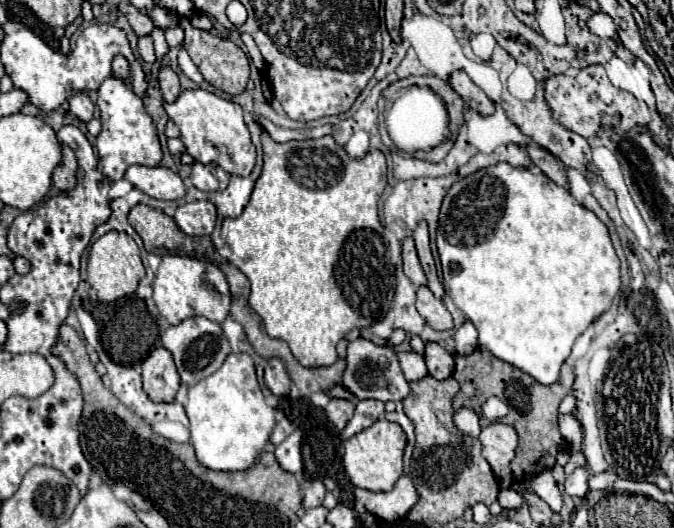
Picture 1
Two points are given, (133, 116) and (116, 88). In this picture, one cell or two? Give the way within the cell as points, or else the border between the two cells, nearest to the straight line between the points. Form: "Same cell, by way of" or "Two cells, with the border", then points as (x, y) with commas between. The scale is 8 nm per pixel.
Same cell, by way of (125, 102)

